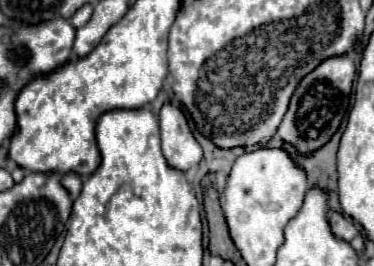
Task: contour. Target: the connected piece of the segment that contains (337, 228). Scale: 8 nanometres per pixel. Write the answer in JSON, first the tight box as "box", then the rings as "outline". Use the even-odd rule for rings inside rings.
{"box":[329,212,357,242],"outline":[[[331,212],[331,214],[329,214],[329,226],[331,226],[331,232],[333,232],[339,240],[345,240],[345,242],[353,240],[355,234],[357,234],[355,224],[353,224],[349,218],[345,218],[343,214],[339,214],[339,212]]]}

